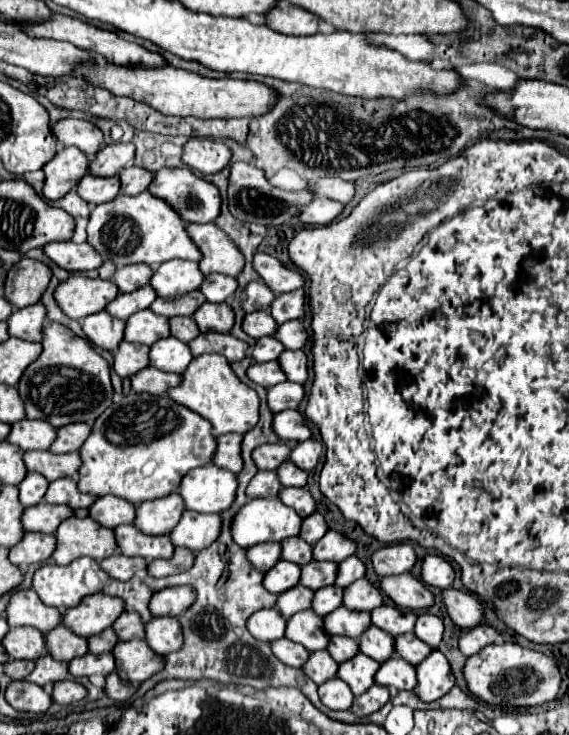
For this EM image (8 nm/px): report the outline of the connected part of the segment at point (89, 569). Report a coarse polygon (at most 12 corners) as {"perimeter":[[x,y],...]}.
{"perimeter":[[82,557],[48,563],[32,589],[56,609],[72,609],[100,593],[108,575]]}

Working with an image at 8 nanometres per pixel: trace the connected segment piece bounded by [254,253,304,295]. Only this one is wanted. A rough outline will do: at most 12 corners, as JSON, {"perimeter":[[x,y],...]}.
{"perimeter":[[256,253],[254,269],[276,295],[304,287],[296,269]]}

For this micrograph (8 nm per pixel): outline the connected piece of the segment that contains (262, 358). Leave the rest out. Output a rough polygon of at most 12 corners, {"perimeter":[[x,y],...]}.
{"perimeter":[[262,337],[254,345],[256,363],[276,361],[282,345],[276,337]]}

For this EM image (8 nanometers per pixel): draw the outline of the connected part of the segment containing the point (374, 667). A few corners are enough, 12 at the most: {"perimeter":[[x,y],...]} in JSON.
{"perimeter":[[358,653],[344,661],[338,677],[358,697],[376,681],[380,663]]}

